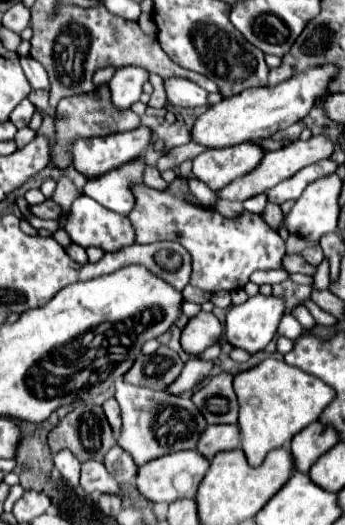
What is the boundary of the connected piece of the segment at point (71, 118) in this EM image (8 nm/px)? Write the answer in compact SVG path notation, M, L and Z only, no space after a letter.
M108 83L96 87L94 91L90 91L86 95L72 95L72 97L60 99L56 109L58 109L62 119L56 121L58 143L56 143L56 147L53 147L51 152L51 158L55 166L66 167L72 161L70 141L76 139L76 137L110 135L110 133L118 133L118 131L130 131L130 129L136 129L140 125L140 117L132 109L130 111L118 111L118 107L114 107L110 103L110 87L108 87Z

